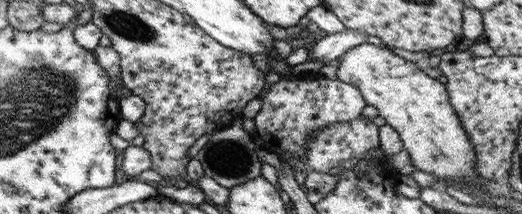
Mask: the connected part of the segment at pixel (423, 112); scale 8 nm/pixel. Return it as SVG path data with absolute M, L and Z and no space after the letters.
M360 43L352 49L348 49L344 55L333 61L336 66L336 79L349 83L358 88L364 98L365 105L372 105L380 117L398 134L403 149L408 152L412 165L418 168L420 173L434 175L438 181L446 181L446 186L458 189L464 182L479 177L475 171L475 155L468 139L468 134L463 130L454 110L450 107L445 85L436 78L426 76L418 69L414 62L407 61L394 55L384 47L376 47L370 43Z

